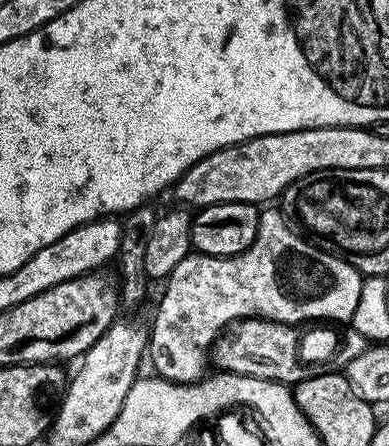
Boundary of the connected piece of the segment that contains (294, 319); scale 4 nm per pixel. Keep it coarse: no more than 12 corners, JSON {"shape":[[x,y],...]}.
{"shape":[[261,209],[234,257],[169,273],[147,361],[181,385],[248,317],[352,322],[363,274]]}

